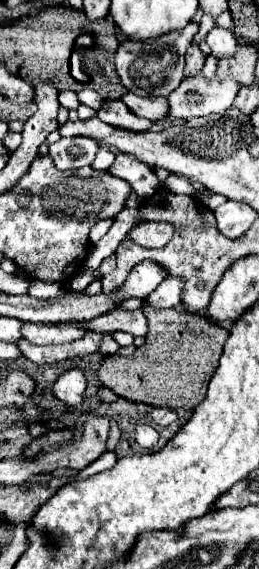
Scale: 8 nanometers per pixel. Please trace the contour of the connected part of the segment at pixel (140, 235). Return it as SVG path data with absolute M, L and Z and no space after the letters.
M147 222L130 232L130 238L143 248L163 248L173 238L175 228L169 222Z

